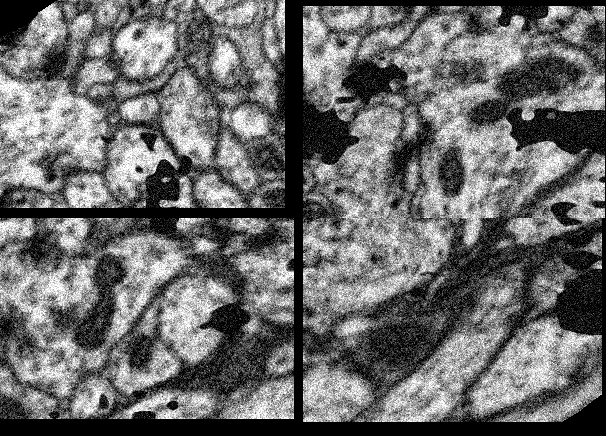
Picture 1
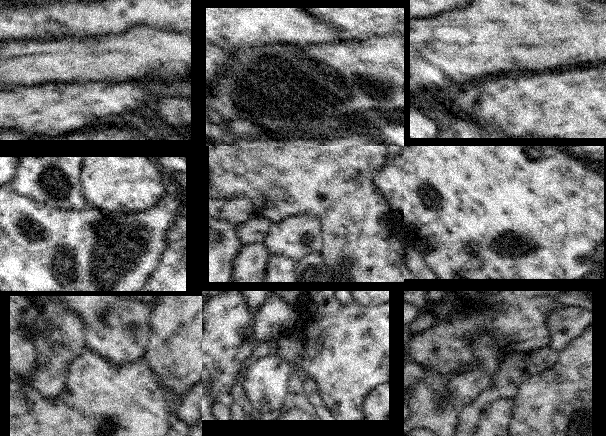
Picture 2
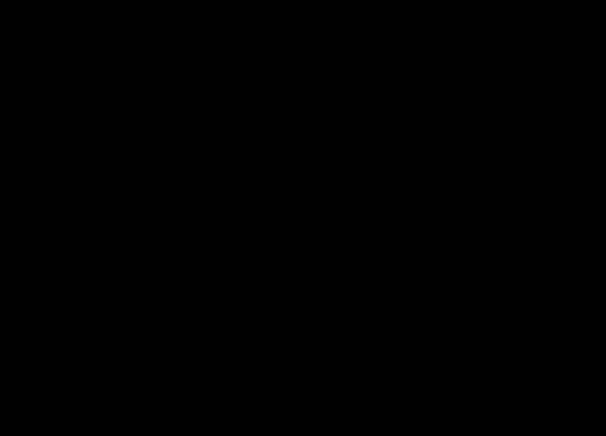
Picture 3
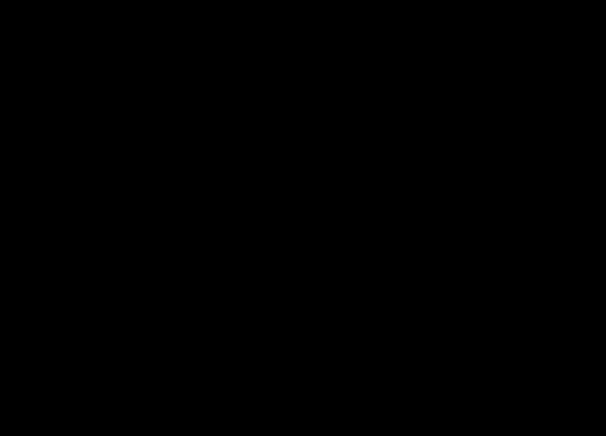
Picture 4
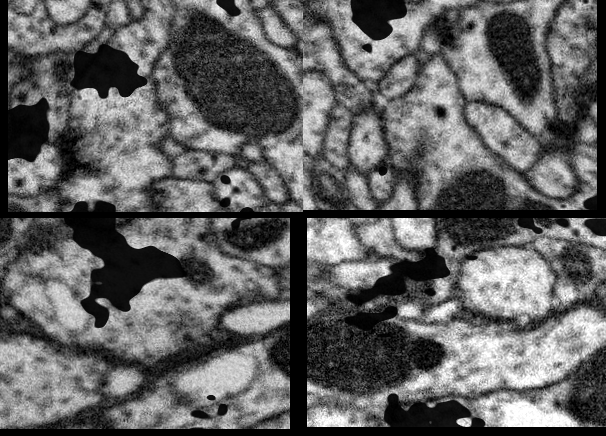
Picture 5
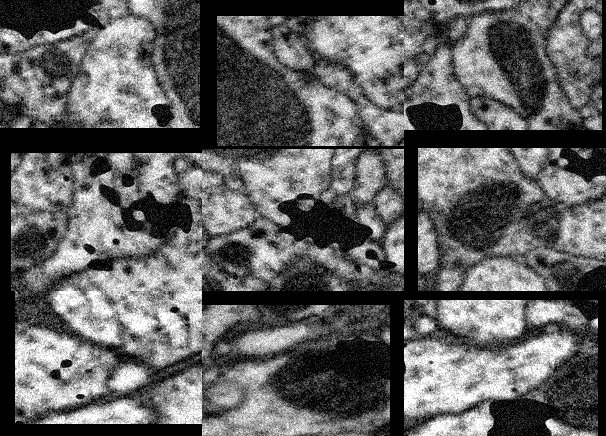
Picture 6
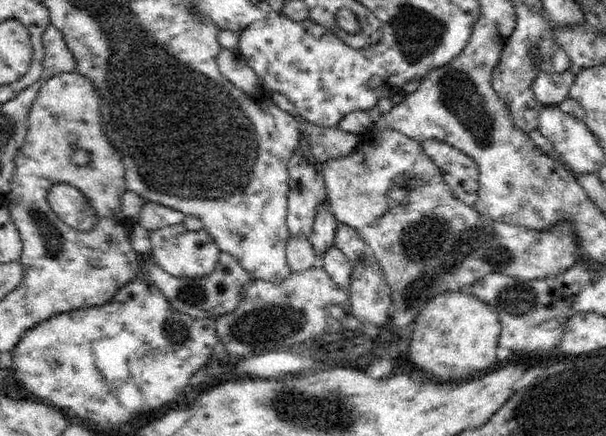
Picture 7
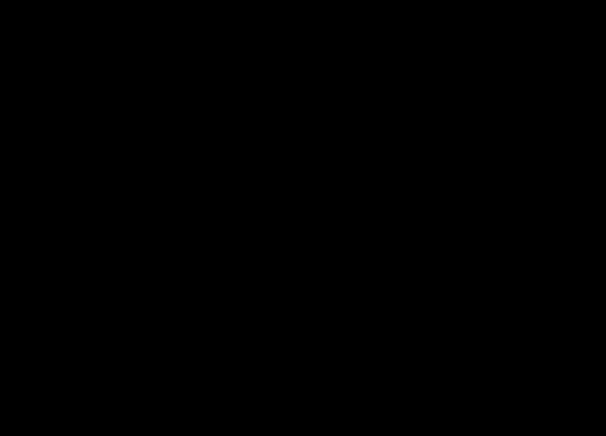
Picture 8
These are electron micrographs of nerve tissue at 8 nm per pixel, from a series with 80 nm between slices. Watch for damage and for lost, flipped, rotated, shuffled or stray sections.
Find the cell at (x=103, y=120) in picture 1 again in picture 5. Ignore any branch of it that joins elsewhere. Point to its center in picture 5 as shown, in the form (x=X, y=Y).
(x=498, y=51)

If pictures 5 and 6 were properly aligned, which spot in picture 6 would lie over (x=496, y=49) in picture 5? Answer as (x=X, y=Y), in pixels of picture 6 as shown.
(x=499, y=50)

